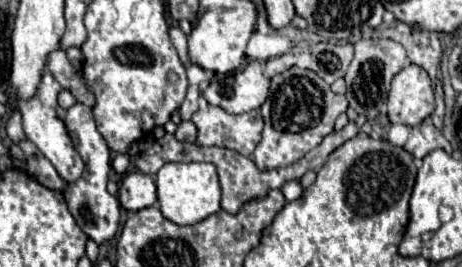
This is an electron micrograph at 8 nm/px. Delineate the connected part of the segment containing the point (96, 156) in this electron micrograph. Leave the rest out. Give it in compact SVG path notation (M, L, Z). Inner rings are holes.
M77 102L73 108L69 108L67 116L65 116L65 126L67 126L69 136L75 144L75 148L79 150L83 162L87 162L87 166L79 180L69 182L65 186L63 194L65 194L69 212L75 218L77 226L83 230L83 234L87 238L91 238L97 246L101 246L103 242L109 242L117 234L119 218L121 218L119 200L107 192L107 180L109 180L109 170L111 170L111 150L109 150L105 138L97 132L93 112L89 106Z

